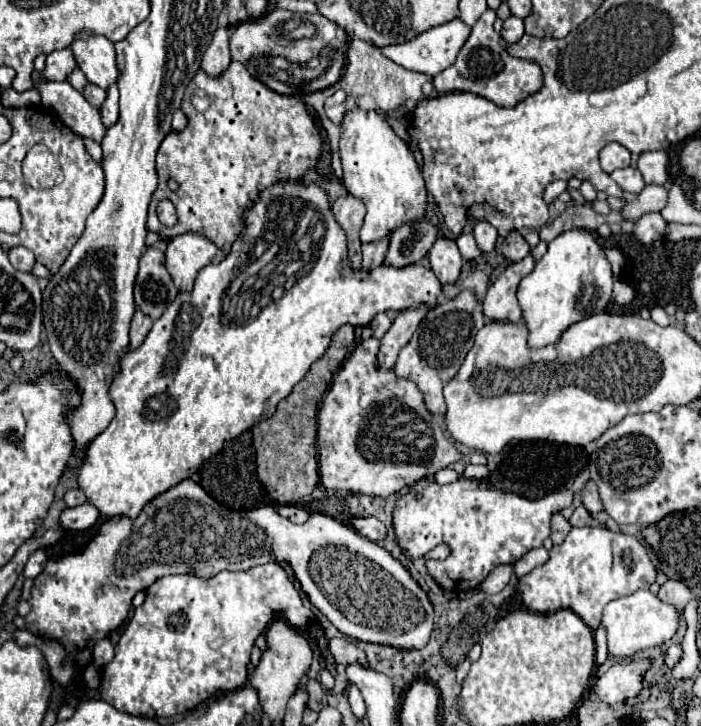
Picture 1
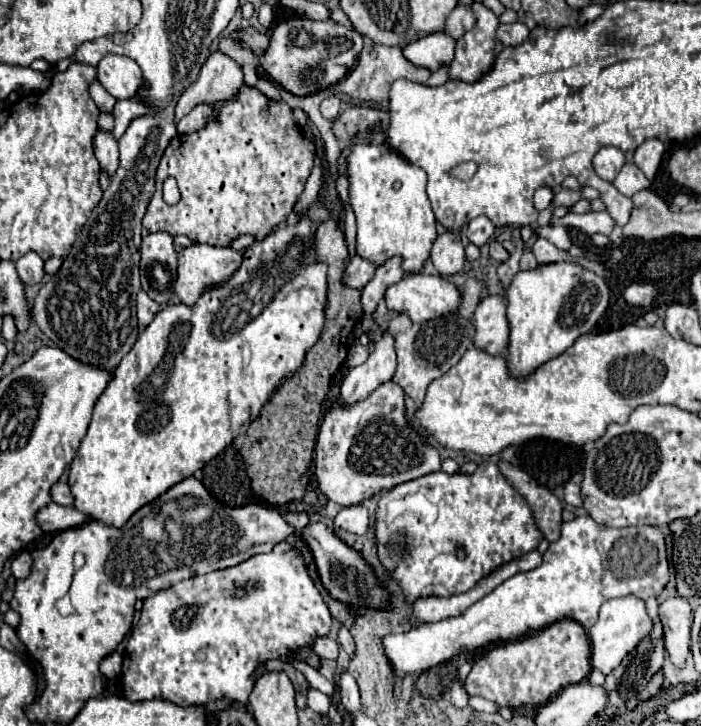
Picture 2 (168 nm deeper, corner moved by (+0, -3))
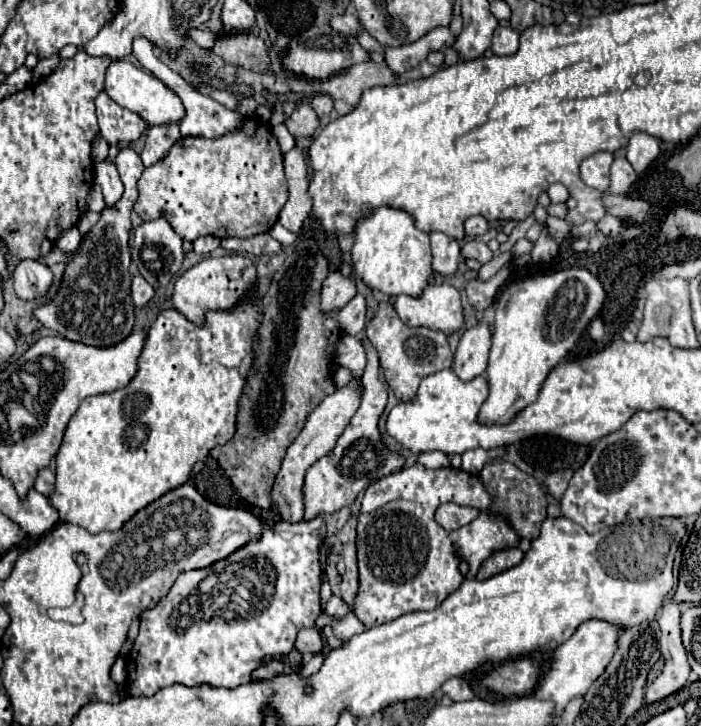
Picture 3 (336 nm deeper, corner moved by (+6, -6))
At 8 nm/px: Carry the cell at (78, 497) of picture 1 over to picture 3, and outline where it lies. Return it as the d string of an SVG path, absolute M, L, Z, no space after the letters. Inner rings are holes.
M42 469L40 475L38 475L38 479L36 479L36 483L34 483L34 489L38 493L42 493L44 497L50 497L54 493L54 487L56 487L54 473L50 469Z

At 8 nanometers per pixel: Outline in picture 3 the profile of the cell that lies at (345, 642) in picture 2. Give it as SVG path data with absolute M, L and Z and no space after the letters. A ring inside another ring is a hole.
M330 597L328 599L328 603L326 603L326 607L324 607L324 613L326 615L330 615L330 617L334 617L334 619L342 619L342 617L346 617L346 613L348 613L348 605L344 605L344 601L340 599L340 597Z

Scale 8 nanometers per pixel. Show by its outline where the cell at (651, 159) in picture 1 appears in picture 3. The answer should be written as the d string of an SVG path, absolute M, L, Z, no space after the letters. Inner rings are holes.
M634 133L628 147L626 147L626 159L634 167L634 171L640 175L646 171L646 167L658 157L660 143L656 137L648 133Z

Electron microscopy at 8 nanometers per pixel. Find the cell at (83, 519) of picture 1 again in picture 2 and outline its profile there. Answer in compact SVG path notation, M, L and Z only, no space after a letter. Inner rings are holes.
M56 502L46 504L42 510L38 510L36 514L36 522L44 532L60 532L60 530L68 530L74 526L80 526L88 520L86 514L78 512L72 506L60 506Z

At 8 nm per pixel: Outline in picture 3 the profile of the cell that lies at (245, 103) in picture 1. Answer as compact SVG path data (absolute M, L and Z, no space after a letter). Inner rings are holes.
M250 115L244 119L240 129L216 139L204 137L178 139L170 147L166 157L144 169L138 181L140 197L134 205L134 211L142 217L142 221L154 221L160 217L162 211L166 211L166 221L186 241L196 241L198 237L204 235L252 237L268 231L278 221L278 213L288 201L288 183L284 177L282 153L276 137L272 135L272 131L268 131L268 137L262 137L258 127L270 127L270 123L268 121L264 123L256 115Z

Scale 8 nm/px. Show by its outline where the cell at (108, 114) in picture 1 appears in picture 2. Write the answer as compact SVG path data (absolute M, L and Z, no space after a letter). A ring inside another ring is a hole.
M132 98L132 100L118 100L114 106L114 138L122 138L122 134L126 132L128 124L142 116L142 114L154 114L154 106L146 106L144 100L140 98Z

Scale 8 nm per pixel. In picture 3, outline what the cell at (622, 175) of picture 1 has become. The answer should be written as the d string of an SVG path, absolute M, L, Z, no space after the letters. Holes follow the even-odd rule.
M616 157L610 169L610 187L608 193L612 195L624 195L636 181L636 171L626 161L626 157Z

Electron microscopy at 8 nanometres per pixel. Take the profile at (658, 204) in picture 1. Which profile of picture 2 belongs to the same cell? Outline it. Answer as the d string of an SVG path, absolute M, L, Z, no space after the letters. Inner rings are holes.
M588 212L588 214L566 214L564 218L552 218L550 226L574 226L586 232L588 236L600 232L610 234L614 228L614 220L608 212Z

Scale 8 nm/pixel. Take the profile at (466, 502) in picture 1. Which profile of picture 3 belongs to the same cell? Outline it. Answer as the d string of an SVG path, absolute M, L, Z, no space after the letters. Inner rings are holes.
M416 463L370 485L364 493L358 517L356 545L360 589L354 615L366 627L374 627L406 613L436 609L436 605L454 593L466 579L474 579L480 565L492 553L518 547L518 533L502 513L492 511L492 505L494 497L480 477L454 467L434 471ZM448 501L474 507L480 515L456 531L446 531L434 521L434 511ZM458 555L466 557L470 565L466 575L458 571Z

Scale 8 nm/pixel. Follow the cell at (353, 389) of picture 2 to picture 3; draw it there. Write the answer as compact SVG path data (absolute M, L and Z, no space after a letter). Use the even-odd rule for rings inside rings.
M352 379L348 385L336 389L332 395L328 395L310 415L308 421L302 429L302 433L296 437L296 441L288 447L288 453L282 461L282 469L276 475L276 481L271 491L271 499L275 509L282 515L284 521L288 523L300 523L304 519L304 475L306 469L320 457L324 457L328 451L332 451L336 439L340 437L340 433L346 429L346 425L350 423L350 419L354 417L354 413L360 407L360 399L362 399L362 383L360 379Z

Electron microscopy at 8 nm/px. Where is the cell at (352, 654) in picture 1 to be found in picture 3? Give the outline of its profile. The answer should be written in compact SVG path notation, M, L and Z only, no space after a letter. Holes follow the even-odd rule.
M302 629L296 639L296 649L300 653L320 653L324 647L318 629Z

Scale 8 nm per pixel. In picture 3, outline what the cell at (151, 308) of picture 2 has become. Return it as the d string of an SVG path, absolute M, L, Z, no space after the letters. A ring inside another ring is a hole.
M134 277L132 281L132 301L134 301L134 307L136 311L142 311L146 309L146 305L152 301L154 297L154 289L144 281L144 277Z

